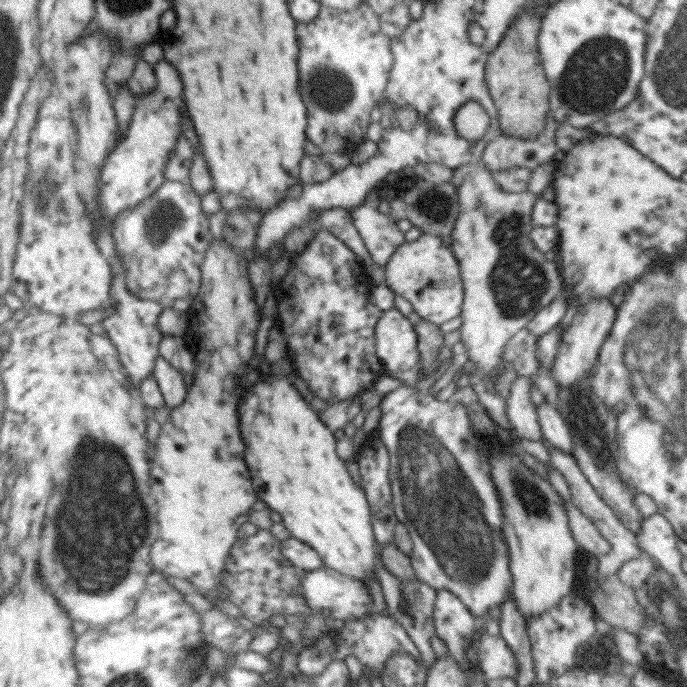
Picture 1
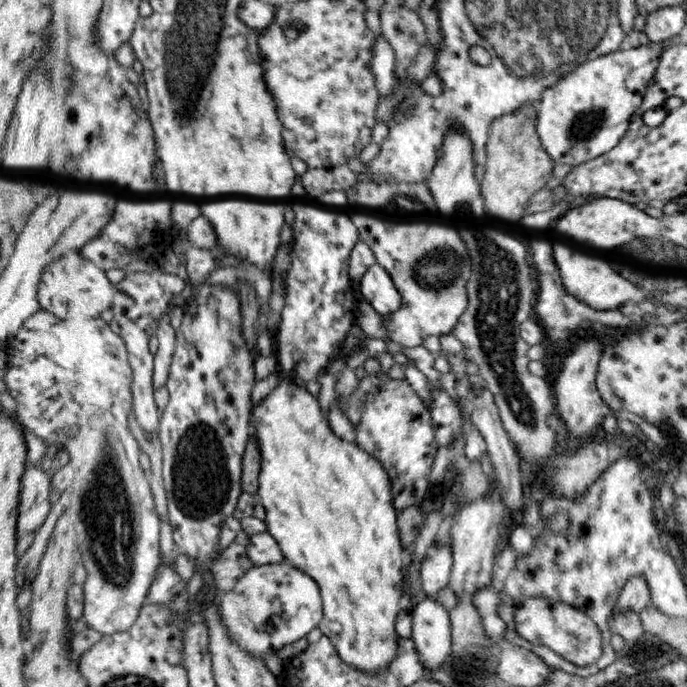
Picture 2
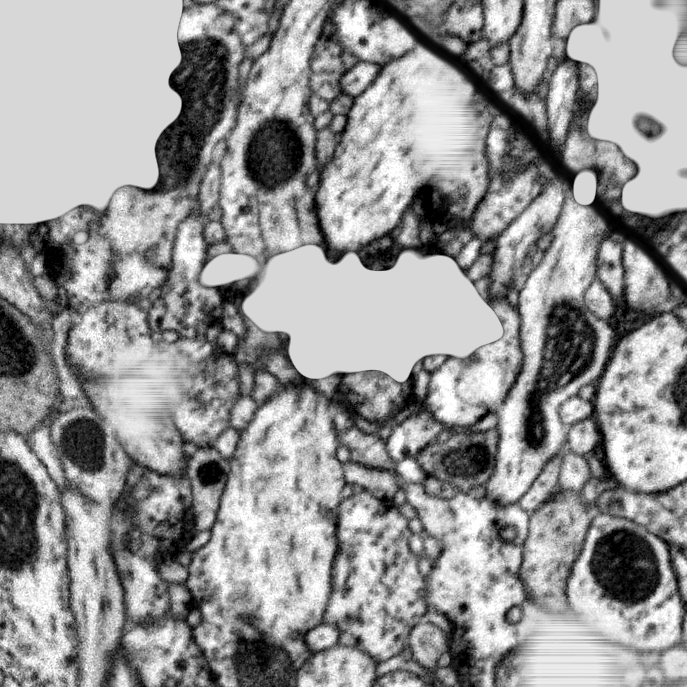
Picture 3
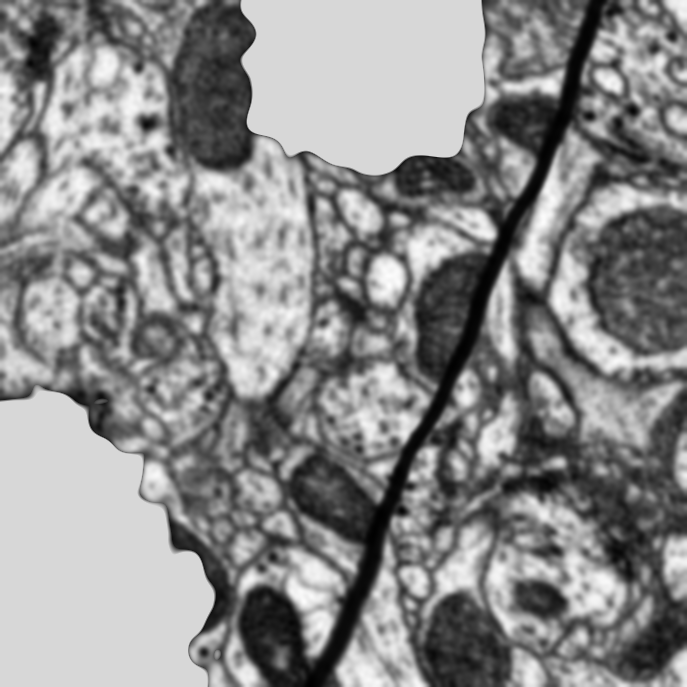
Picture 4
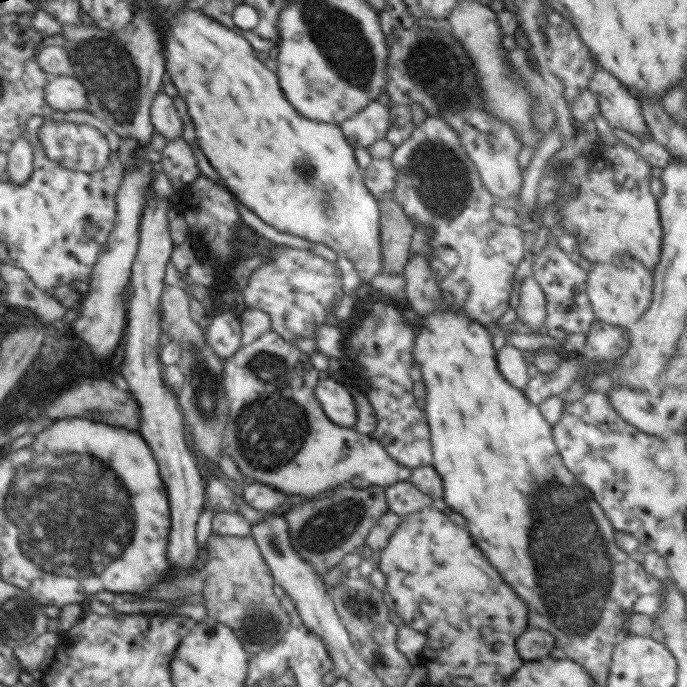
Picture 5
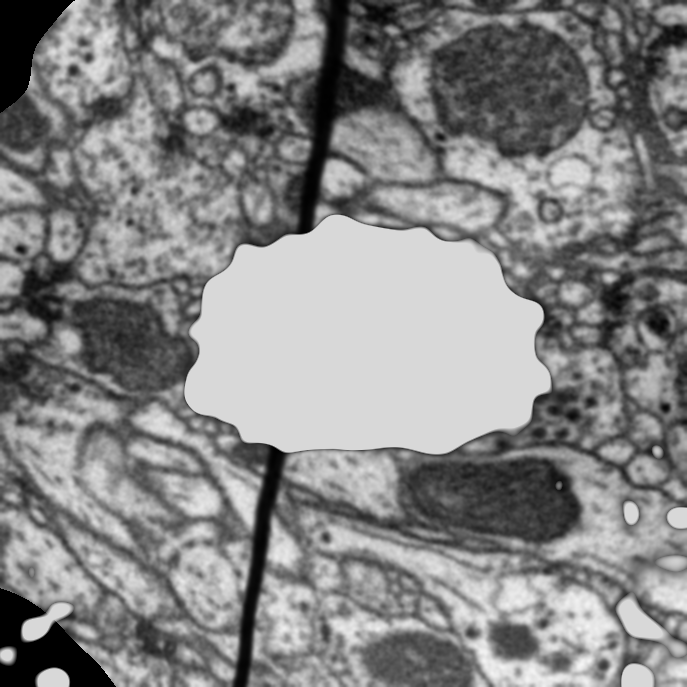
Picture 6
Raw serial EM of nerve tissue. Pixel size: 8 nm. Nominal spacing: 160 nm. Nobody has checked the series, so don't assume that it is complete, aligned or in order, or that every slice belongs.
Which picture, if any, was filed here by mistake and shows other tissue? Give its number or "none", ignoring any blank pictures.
none

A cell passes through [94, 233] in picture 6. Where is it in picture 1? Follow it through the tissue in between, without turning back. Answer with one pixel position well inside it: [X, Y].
[345, 60]

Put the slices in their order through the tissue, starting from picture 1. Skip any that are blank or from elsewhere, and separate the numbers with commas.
1, 3, 2, 5, 4, 6

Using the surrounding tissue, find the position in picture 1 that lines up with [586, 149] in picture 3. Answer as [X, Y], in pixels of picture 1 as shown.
[522, 523]

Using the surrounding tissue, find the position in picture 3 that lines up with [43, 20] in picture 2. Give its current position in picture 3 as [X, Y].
[81, 608]

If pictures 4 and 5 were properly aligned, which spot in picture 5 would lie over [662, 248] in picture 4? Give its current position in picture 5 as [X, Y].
[82, 540]

